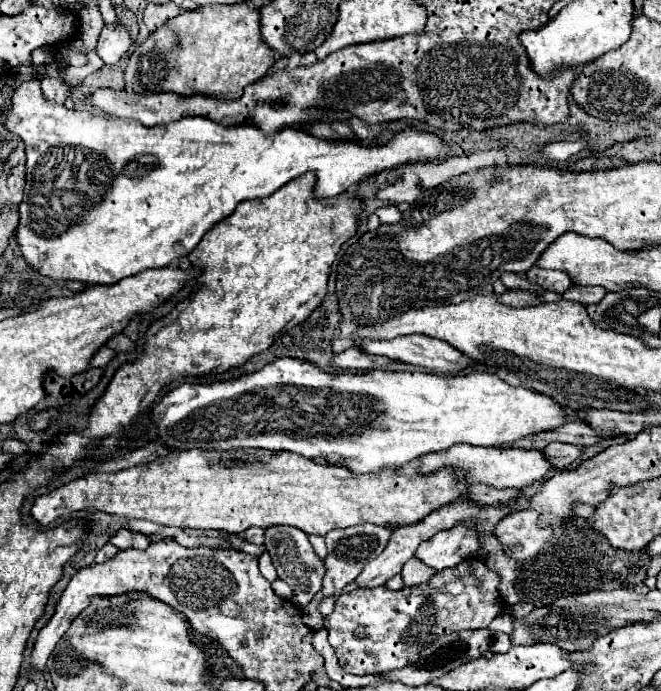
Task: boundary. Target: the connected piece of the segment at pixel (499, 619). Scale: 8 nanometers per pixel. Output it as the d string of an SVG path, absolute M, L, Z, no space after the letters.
M498 614L498 616L494 618L494 622L490 622L490 630L498 630L498 632L510 634L510 632L512 632L510 616L508 616L508 614Z

